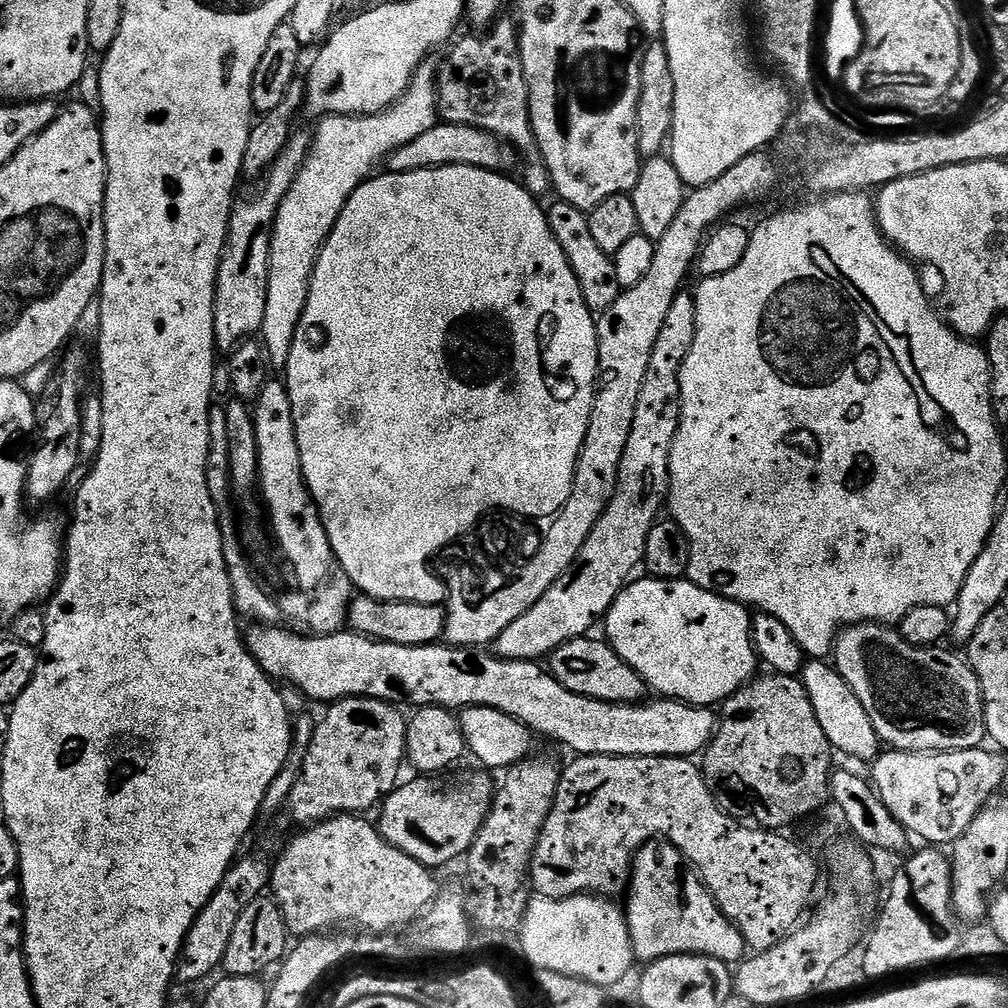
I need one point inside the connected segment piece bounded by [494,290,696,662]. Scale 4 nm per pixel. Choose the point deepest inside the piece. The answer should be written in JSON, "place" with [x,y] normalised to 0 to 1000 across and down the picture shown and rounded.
{"place":[576,592]}

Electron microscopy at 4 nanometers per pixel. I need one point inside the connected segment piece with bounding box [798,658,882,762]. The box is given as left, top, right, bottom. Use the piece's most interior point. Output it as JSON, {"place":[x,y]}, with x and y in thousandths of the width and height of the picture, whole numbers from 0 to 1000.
{"place":[837,714]}

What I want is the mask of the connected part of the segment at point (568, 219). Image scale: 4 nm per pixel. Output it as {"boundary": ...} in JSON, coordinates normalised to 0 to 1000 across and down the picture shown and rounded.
{"boundary":[[[553,197],[551,201],[549,206],[543,207],[544,223],[550,236],[554,236],[554,244],[558,244],[558,252],[562,252],[562,260],[565,260],[565,268],[569,268],[569,276],[573,276],[573,284],[577,284],[581,304],[589,312],[605,308],[605,304],[613,300],[617,289],[613,284],[613,272],[609,269],[607,255],[591,243],[586,234],[582,210],[565,204],[558,197]]]}

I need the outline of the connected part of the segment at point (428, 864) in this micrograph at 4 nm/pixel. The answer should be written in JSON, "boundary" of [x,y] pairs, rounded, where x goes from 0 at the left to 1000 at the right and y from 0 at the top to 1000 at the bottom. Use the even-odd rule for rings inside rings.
{"boundary":[[[475,765],[469,770],[458,771],[453,778],[446,779],[444,783],[433,782],[432,776],[429,775],[432,773],[429,772],[413,772],[417,774],[409,774],[406,778],[404,776],[398,777],[385,790],[382,790],[376,799],[377,813],[375,813],[375,820],[377,830],[387,839],[407,847],[407,851],[411,851],[426,863],[434,863],[433,861],[446,856],[447,853],[454,852],[455,849],[456,852],[463,850],[474,823],[479,819],[480,813],[488,802],[489,771],[484,771],[487,769],[483,765]]]}

